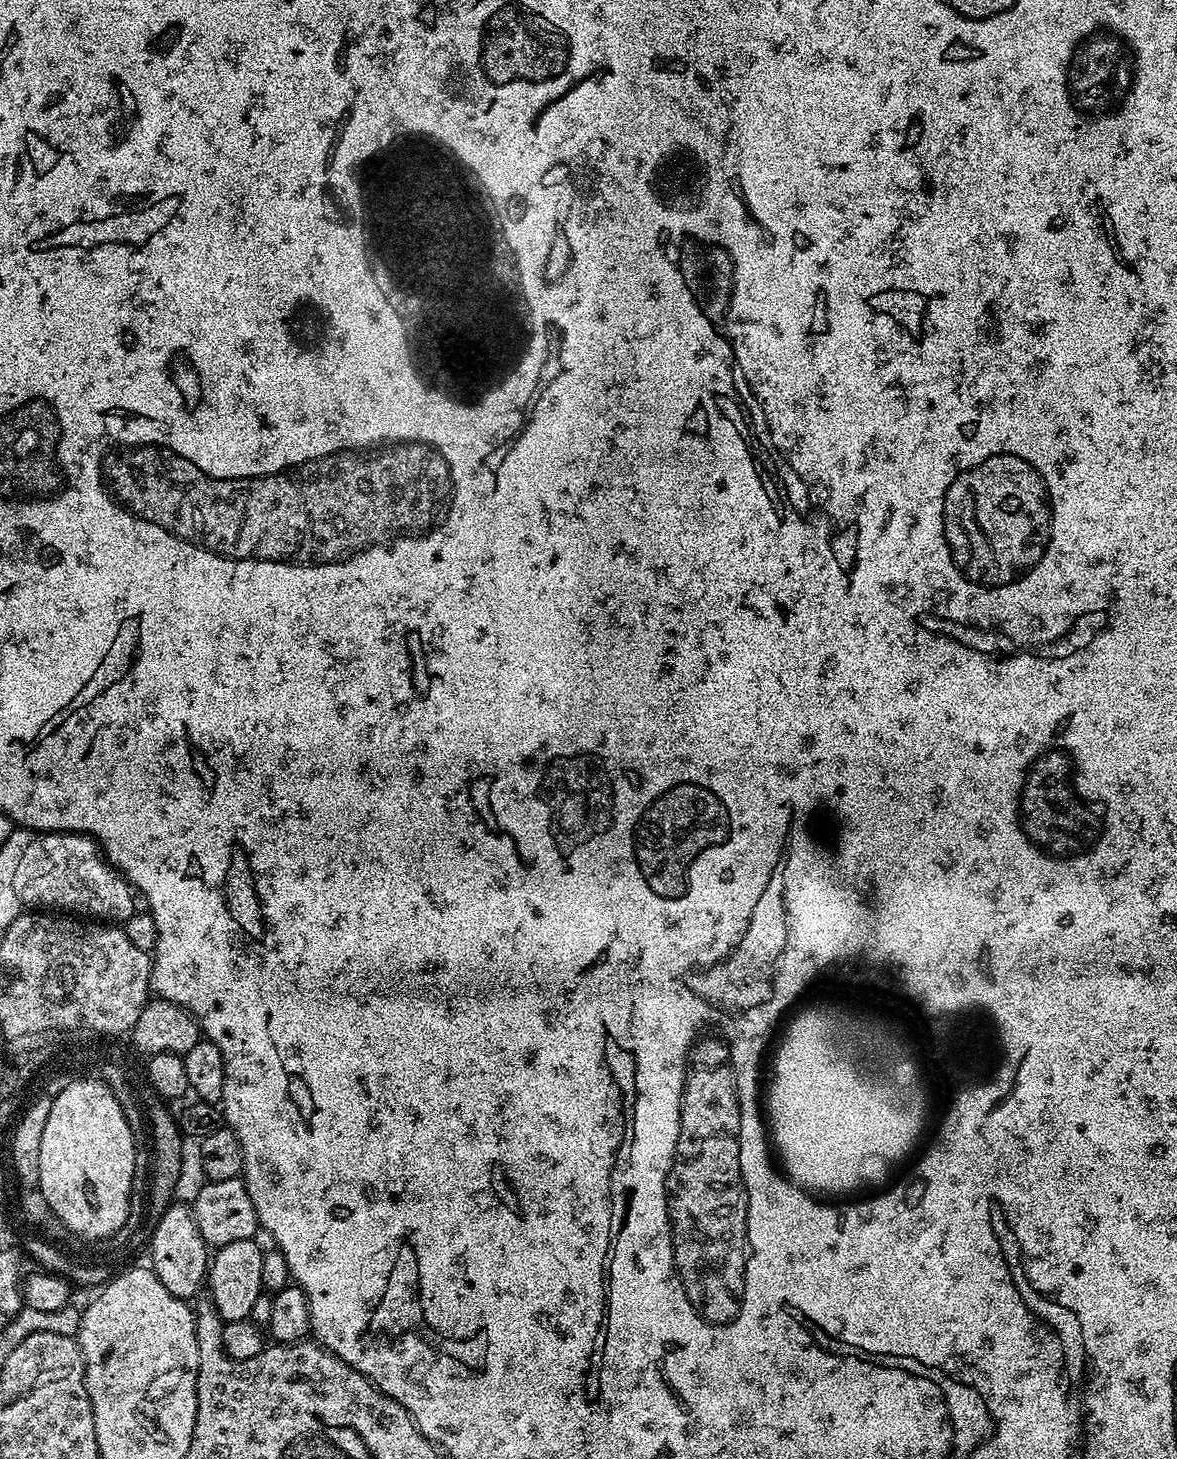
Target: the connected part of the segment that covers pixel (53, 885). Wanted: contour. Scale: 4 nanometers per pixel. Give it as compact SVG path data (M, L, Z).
M73 832L43 833L33 837L14 874L14 894L23 907L80 918L123 923L136 911L134 890L103 856L90 836Z

